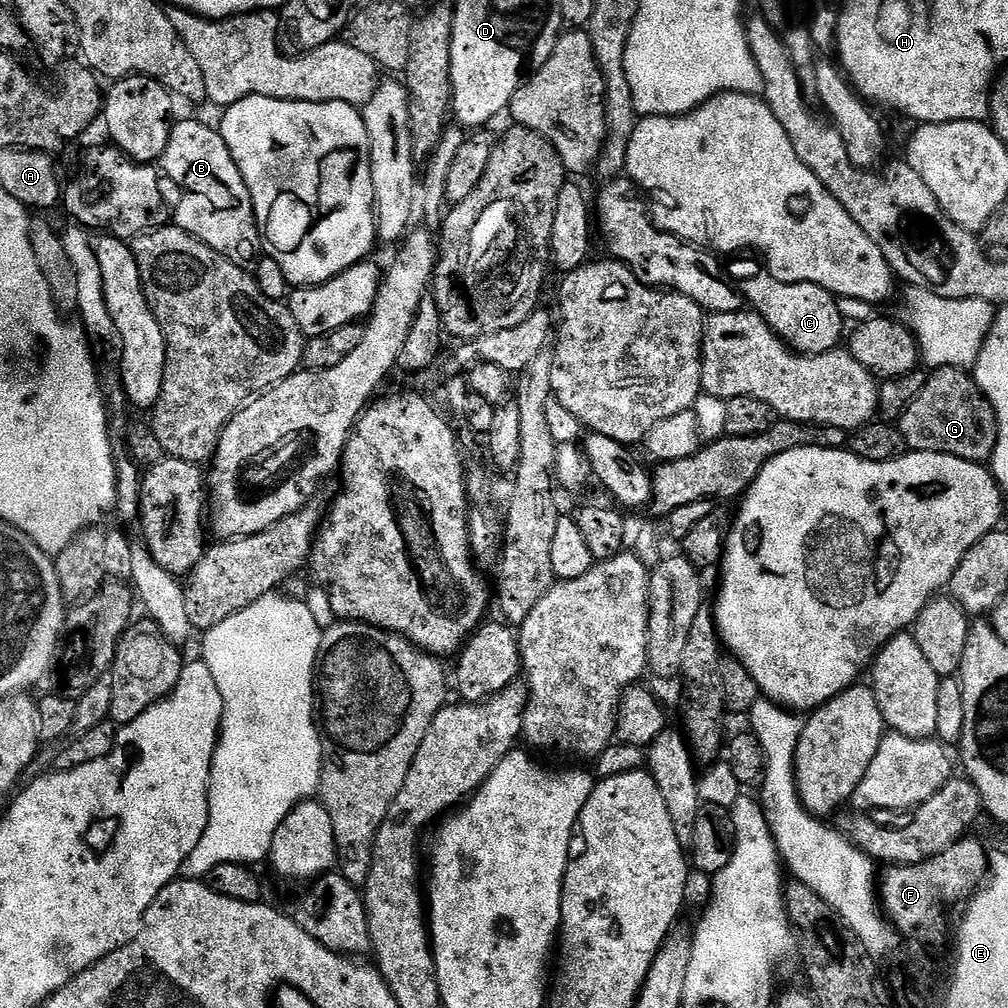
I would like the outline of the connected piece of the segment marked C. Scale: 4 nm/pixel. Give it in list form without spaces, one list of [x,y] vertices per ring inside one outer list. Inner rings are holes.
[[[761,274],[742,284],[742,295],[747,307],[757,312],[793,352],[802,356],[818,356],[841,347],[846,336],[846,321],[840,313],[837,297],[822,286],[787,284],[778,278]],[[840,339],[841,344],[840,344]]]

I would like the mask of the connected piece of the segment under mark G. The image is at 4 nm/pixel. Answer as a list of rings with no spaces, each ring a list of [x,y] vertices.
[[[938,368],[898,421],[902,438],[913,452],[950,454],[975,464],[991,461],[996,445],[996,415],[975,379],[963,368]]]

